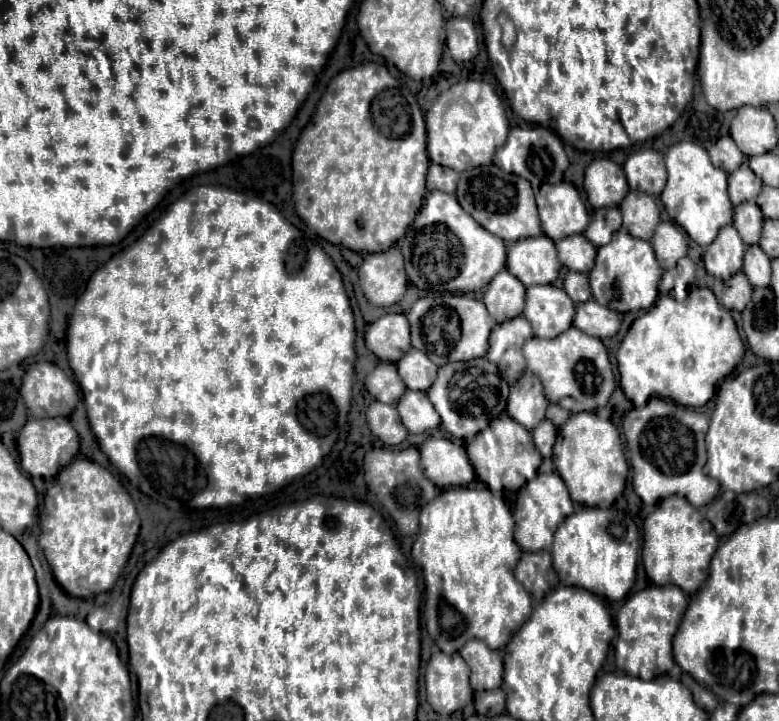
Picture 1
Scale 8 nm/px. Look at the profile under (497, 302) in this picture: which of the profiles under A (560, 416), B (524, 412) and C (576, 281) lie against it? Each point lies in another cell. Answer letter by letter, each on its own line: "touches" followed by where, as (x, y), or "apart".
A: apart
B: apart
C: apart

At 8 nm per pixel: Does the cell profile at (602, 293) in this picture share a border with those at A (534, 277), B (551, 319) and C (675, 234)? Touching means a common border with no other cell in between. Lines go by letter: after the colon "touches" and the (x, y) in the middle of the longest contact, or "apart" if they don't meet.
A: apart
B: apart
C: touches (654, 254)

